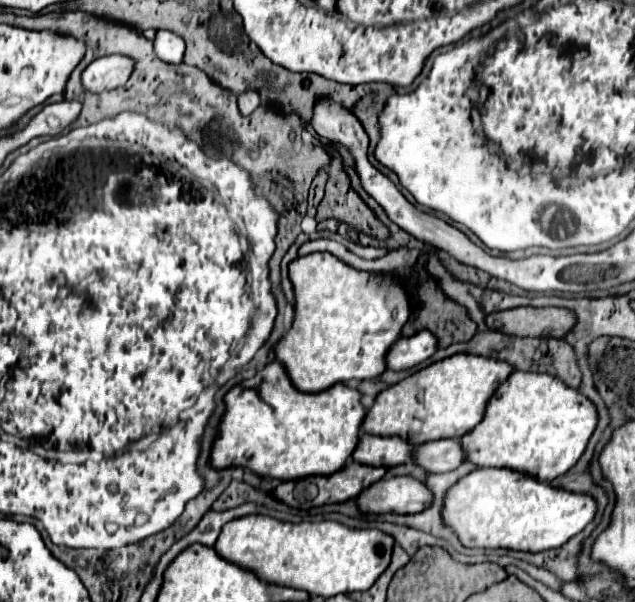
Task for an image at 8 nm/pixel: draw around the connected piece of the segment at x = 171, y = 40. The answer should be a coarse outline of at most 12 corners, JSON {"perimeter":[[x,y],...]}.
{"perimeter":[[158,30],[154,54],[162,62],[180,64],[184,40]]}

